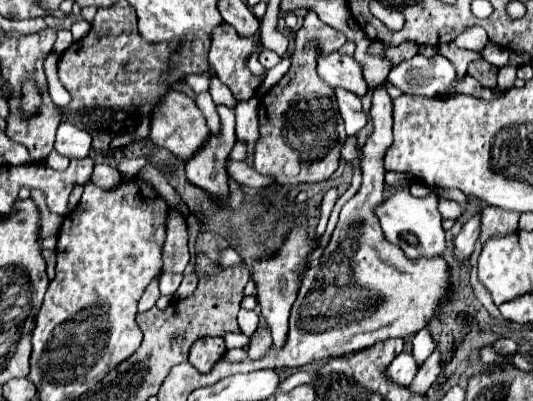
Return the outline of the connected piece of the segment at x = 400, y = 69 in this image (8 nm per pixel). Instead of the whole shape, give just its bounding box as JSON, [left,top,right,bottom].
[389,56,455,96]

